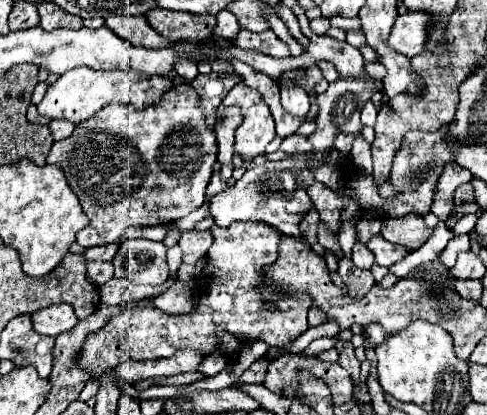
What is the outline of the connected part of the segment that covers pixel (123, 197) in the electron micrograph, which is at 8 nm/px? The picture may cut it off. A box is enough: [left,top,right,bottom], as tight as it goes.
[48,83,218,247]

